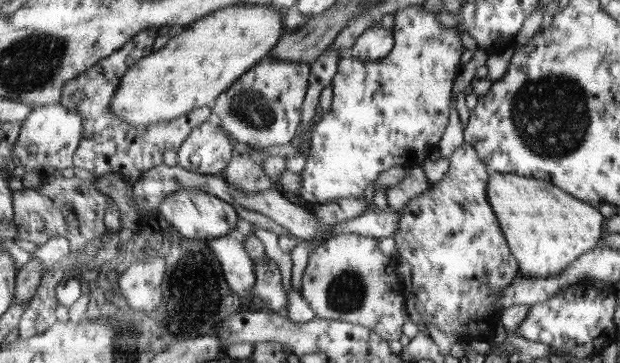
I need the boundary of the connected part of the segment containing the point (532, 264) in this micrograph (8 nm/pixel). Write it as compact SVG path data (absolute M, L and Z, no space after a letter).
M490 173L488 197L498 216L501 232L511 256L518 261L523 277L546 278L565 271L578 257L598 247L603 218L598 208L572 197L557 185L543 179L530 179L511 173Z

